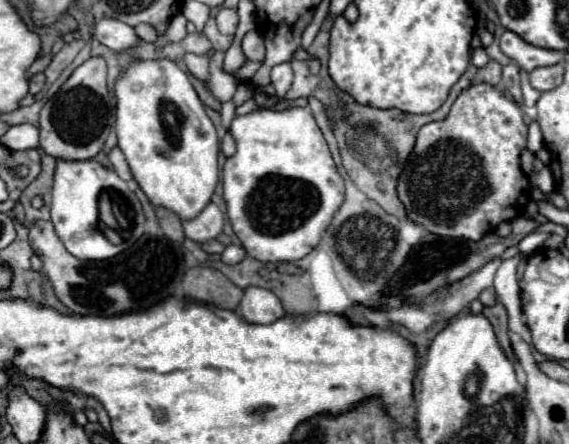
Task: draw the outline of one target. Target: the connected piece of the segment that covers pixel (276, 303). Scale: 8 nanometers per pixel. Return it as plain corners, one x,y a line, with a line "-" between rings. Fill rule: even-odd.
260,287
244,289
244,299
240,303
240,309
242,309
240,311
242,319
246,319
248,323
274,323
286,315
280,299
272,291

